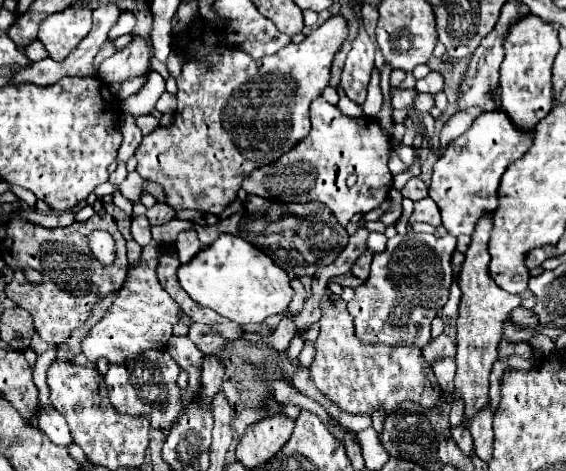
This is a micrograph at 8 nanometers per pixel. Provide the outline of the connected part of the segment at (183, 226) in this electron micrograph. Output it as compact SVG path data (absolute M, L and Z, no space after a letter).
M177 218L158 226L151 227L152 238L157 243L174 243L180 231L194 229L195 225L191 221L180 220Z

